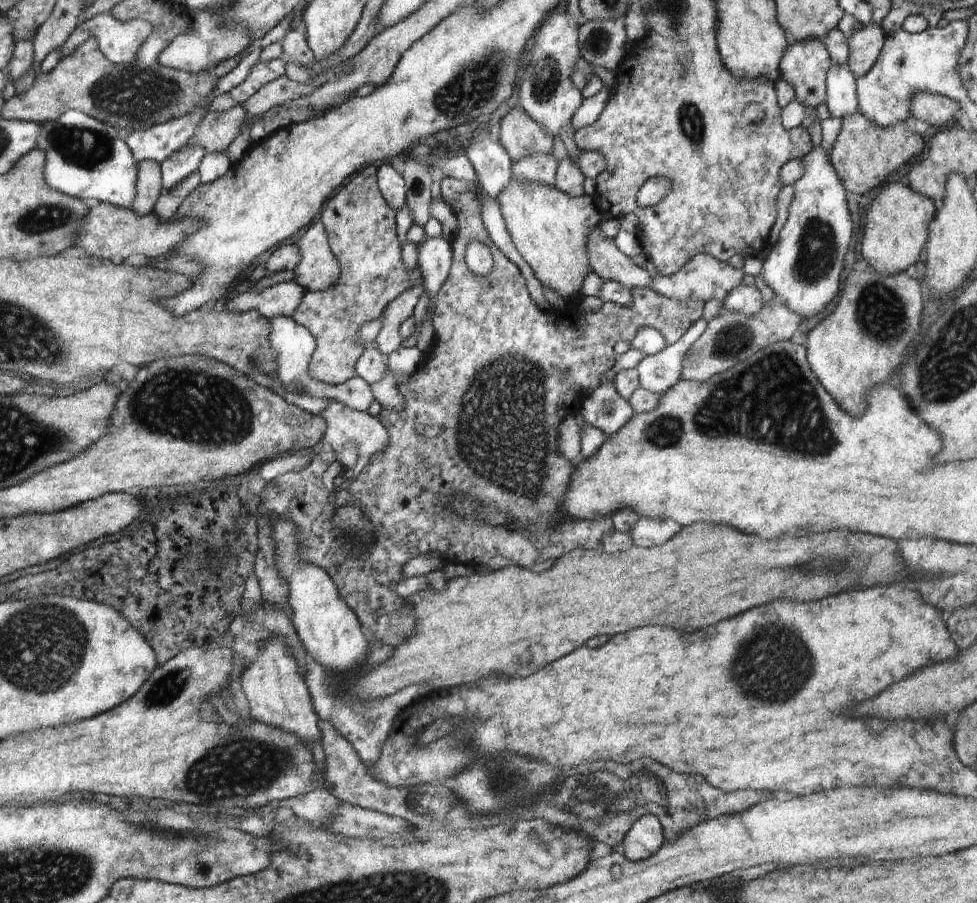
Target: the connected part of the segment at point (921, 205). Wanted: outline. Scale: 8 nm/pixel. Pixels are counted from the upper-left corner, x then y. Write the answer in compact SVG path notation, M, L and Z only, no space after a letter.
M886 182L870 197L864 216L860 255L878 274L892 276L916 264L928 242L928 229L938 205L900 182Z

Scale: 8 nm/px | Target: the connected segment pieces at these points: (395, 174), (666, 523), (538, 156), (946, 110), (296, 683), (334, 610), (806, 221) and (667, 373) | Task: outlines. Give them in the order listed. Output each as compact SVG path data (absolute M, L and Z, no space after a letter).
M384 164L377 168L377 182L384 201L395 212L406 205L407 189L399 166Z
M639 517L629 535L636 546L658 546L668 542L680 529L678 522L668 518Z
M528 152L512 162L511 176L514 181L535 181L555 186L558 163L553 154Z
M918 92L912 96L912 118L916 119L916 122L937 126L940 130L957 123L958 111L954 100L941 97L939 94Z
M272 636L266 640L264 648L258 649L254 661L250 661L250 666L246 666L238 678L250 704L251 718L294 734L310 748L313 742L322 738L308 686L298 670L296 658L286 650L284 638Z
M272 516L272 540L276 544L276 568L286 580L287 600L292 612L291 621L296 628L307 656L323 668L336 674L360 666L368 654L370 643L361 628L360 621L342 598L332 578L316 564L300 558L296 524L278 516Z
M820 145L812 147L812 150L802 157L802 162L804 175L791 184L794 198L788 207L787 221L778 234L778 240L772 245L772 250L760 274L766 285L775 292L775 297L784 302L788 310L796 312L804 323L808 318L824 310L837 296L840 290L840 274L844 268L844 258L848 252L854 228L847 205L847 190L840 182L826 152Z
M704 319L693 324L678 342L666 345L664 350L654 355L646 355L638 363L635 371L638 373L640 387L650 390L652 394L664 394L681 379L682 360L688 354L698 337L706 330Z

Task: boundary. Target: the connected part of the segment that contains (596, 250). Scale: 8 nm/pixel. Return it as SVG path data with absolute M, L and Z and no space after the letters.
M601 225L594 226L588 236L588 262L590 268L602 280L614 280L630 290L651 288L652 278L648 271L638 267L614 246L612 238L602 236Z

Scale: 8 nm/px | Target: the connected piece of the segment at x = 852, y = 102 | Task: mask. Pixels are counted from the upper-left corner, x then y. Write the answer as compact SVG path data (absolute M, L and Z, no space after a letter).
M832 64L826 79L826 104L832 118L844 120L859 111L855 76L847 64Z

